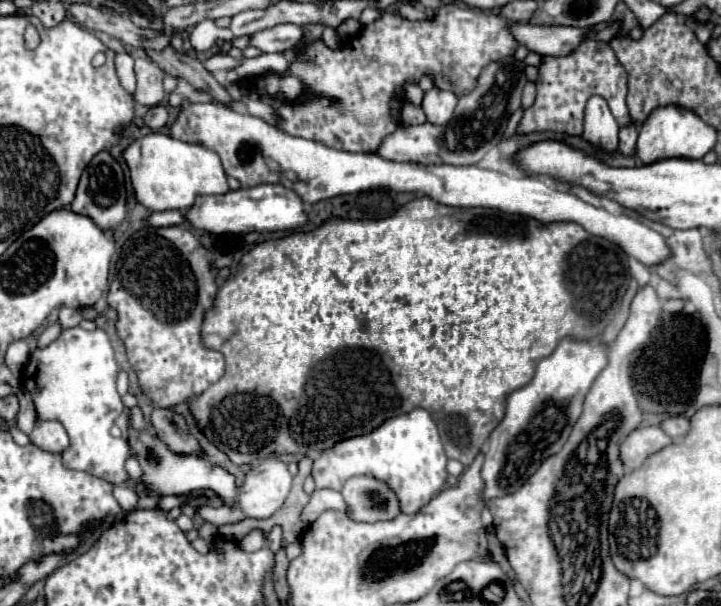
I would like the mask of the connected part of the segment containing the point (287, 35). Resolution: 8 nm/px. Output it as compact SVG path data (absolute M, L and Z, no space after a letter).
M279 24L273 28L259 30L249 36L249 44L261 52L285 52L301 44L301 28L295 24Z

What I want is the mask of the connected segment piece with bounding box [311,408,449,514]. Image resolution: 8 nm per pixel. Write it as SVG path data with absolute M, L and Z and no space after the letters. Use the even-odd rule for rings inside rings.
M415 408L409 414L389 418L373 434L361 438L349 438L341 446L333 446L313 462L311 470L317 488L341 490L343 482L351 476L375 476L389 482L401 498L401 510L415 514L433 496L437 496L447 484L447 456L437 432L437 426L427 410Z

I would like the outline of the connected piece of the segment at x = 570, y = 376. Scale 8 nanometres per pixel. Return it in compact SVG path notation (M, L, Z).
M569 338L537 364L535 378L507 398L505 418L489 436L485 464L481 468L485 480L481 492L483 502L515 494L539 468L545 456L557 454L565 446L573 424L581 416L585 396L605 366L607 346L599 342L573 342Z

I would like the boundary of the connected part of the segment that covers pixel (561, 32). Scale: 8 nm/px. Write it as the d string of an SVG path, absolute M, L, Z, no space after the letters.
M513 24L511 32L517 42L527 46L531 52L537 52L541 56L565 56L579 48L589 30L571 26Z

